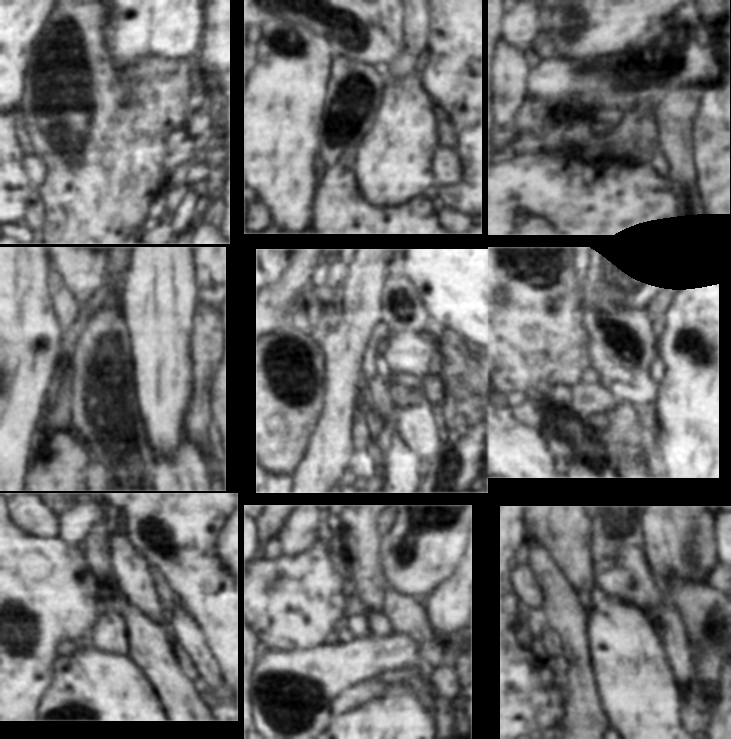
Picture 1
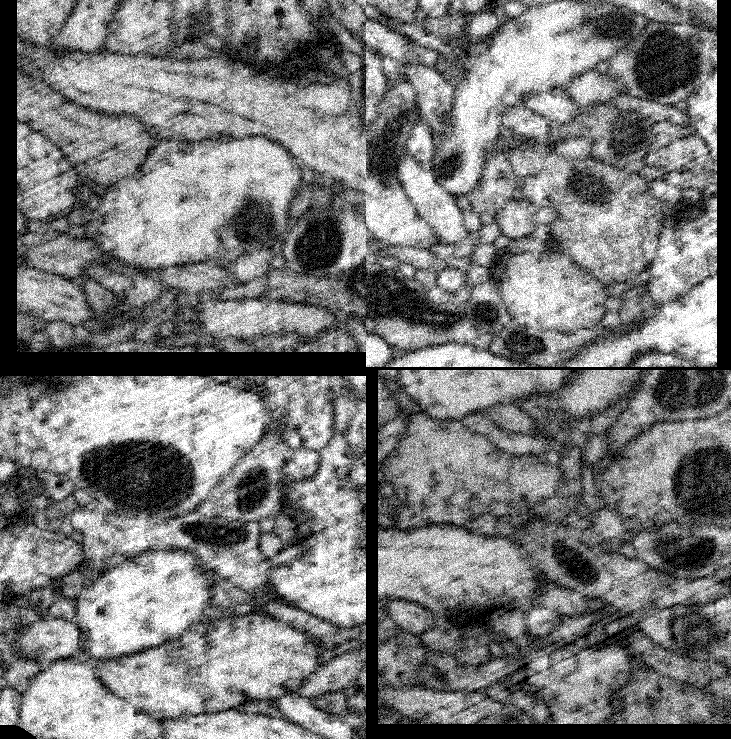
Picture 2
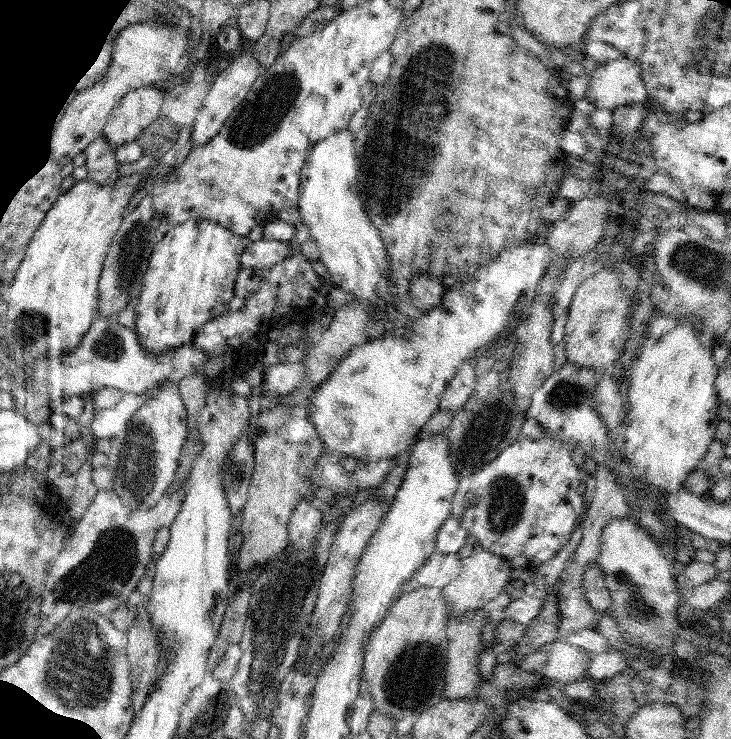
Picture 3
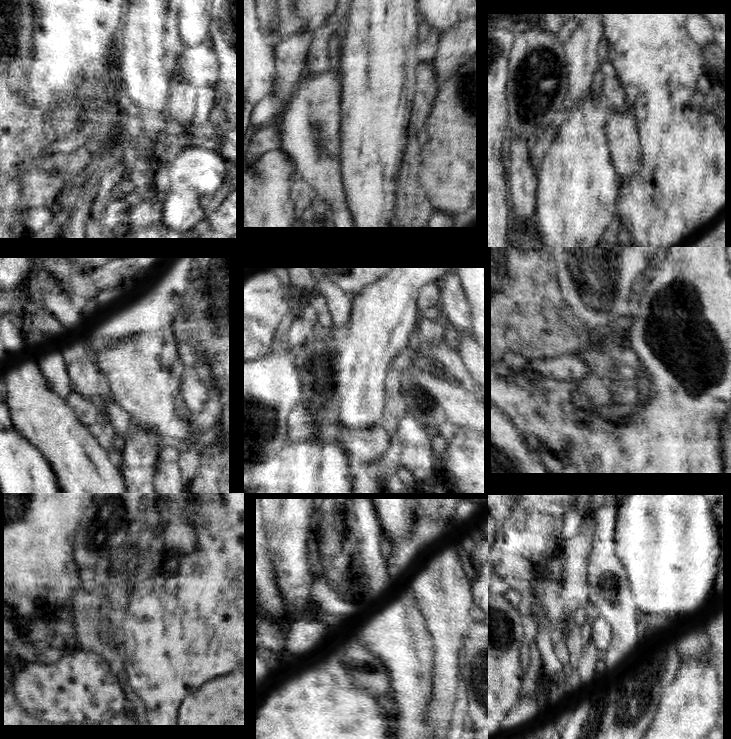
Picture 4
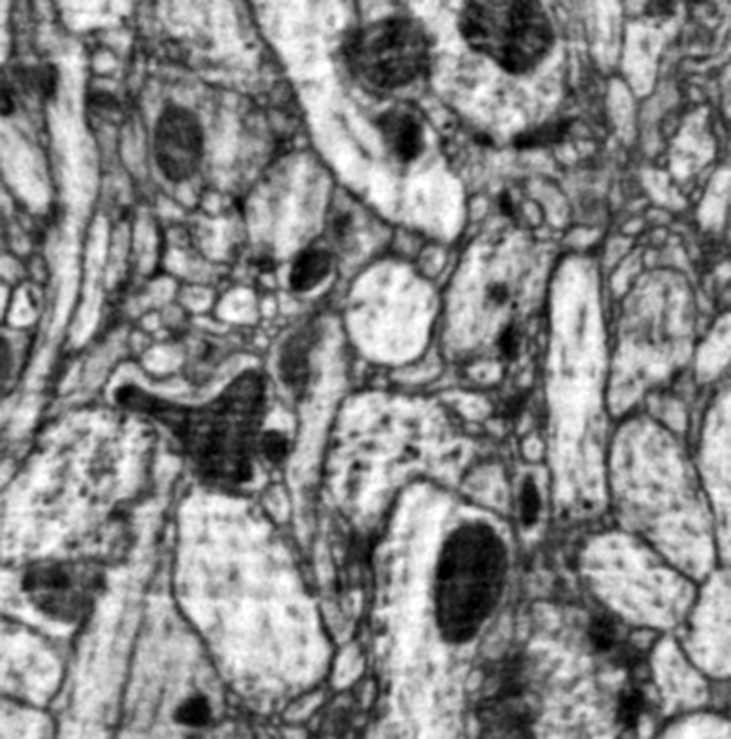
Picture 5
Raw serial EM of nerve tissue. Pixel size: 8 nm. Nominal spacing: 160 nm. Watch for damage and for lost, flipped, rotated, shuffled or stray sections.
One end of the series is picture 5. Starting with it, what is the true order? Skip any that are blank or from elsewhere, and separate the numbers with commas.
5, 2, 4, 1, 3

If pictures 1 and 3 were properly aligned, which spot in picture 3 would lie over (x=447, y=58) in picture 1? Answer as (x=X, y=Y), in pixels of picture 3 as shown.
(x=197, y=369)

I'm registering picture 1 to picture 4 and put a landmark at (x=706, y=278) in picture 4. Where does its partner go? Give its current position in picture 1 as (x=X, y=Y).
(x=19, y=288)

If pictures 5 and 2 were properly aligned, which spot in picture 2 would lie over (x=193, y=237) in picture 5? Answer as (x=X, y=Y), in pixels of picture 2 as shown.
(x=524, y=192)

